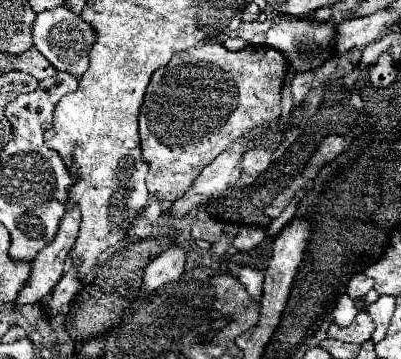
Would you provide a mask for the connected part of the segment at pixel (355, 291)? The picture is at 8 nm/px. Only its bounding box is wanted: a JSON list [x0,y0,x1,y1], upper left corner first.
[346,274,374,298]

